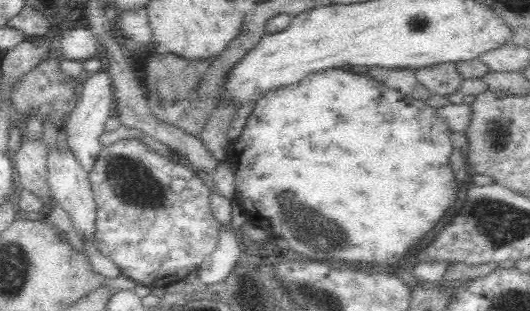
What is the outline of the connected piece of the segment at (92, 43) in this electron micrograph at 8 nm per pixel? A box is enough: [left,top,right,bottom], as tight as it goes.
[60,28,100,61]

